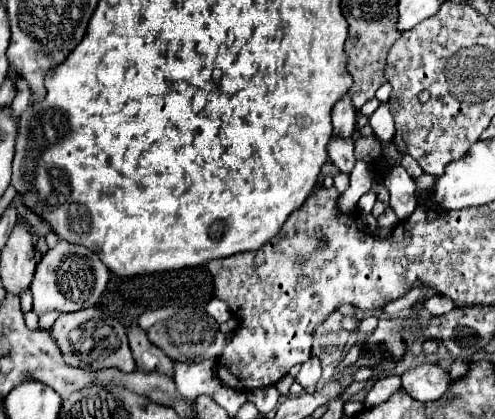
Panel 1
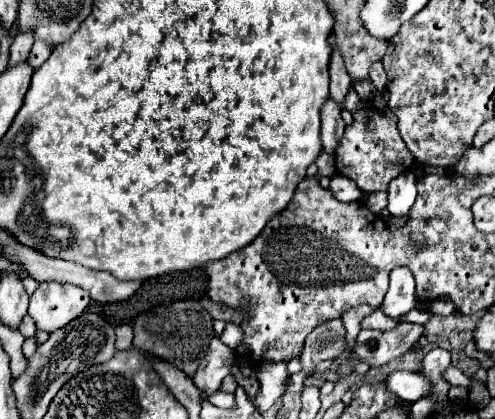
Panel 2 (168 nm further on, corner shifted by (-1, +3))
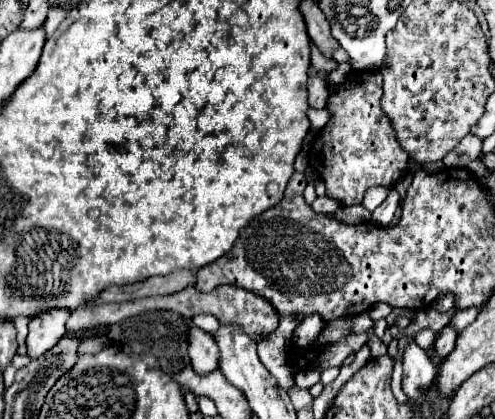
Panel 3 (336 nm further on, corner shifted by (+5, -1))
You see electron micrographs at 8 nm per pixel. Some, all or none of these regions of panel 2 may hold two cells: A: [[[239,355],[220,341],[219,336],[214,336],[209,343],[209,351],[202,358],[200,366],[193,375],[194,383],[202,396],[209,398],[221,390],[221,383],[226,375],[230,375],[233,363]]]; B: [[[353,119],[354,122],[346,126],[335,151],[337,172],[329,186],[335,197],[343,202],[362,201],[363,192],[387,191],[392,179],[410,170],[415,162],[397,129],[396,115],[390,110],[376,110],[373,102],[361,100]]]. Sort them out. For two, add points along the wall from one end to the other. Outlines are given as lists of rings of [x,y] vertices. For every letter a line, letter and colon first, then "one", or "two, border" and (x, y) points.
A: one
B: two, border (337, 172), (351, 179), (362, 192)

